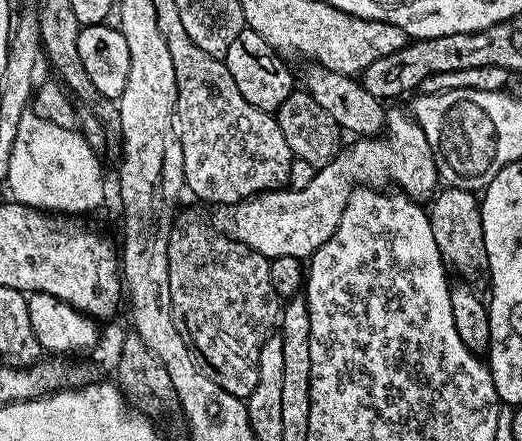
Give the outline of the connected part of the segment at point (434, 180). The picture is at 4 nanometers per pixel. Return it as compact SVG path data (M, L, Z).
M390 106L386 108L386 122L384 135L379 134L373 138L358 138L353 142L347 143L328 166L317 169L312 178L312 182L303 189L290 188L289 190L275 190L273 192L259 192L256 196L249 196L238 204L220 204L213 209L213 227L231 236L233 240L238 240L252 250L264 254L266 259L271 261L276 258L291 256L297 260L305 261L314 255L328 238L340 226L342 211L346 208L346 203L350 193L359 186L382 186L385 180L391 180L394 184L399 184L401 191L415 202L433 201L440 188L440 173L438 161L434 159L434 152L428 146L428 138L424 130L414 120L409 111L401 112L400 109Z

